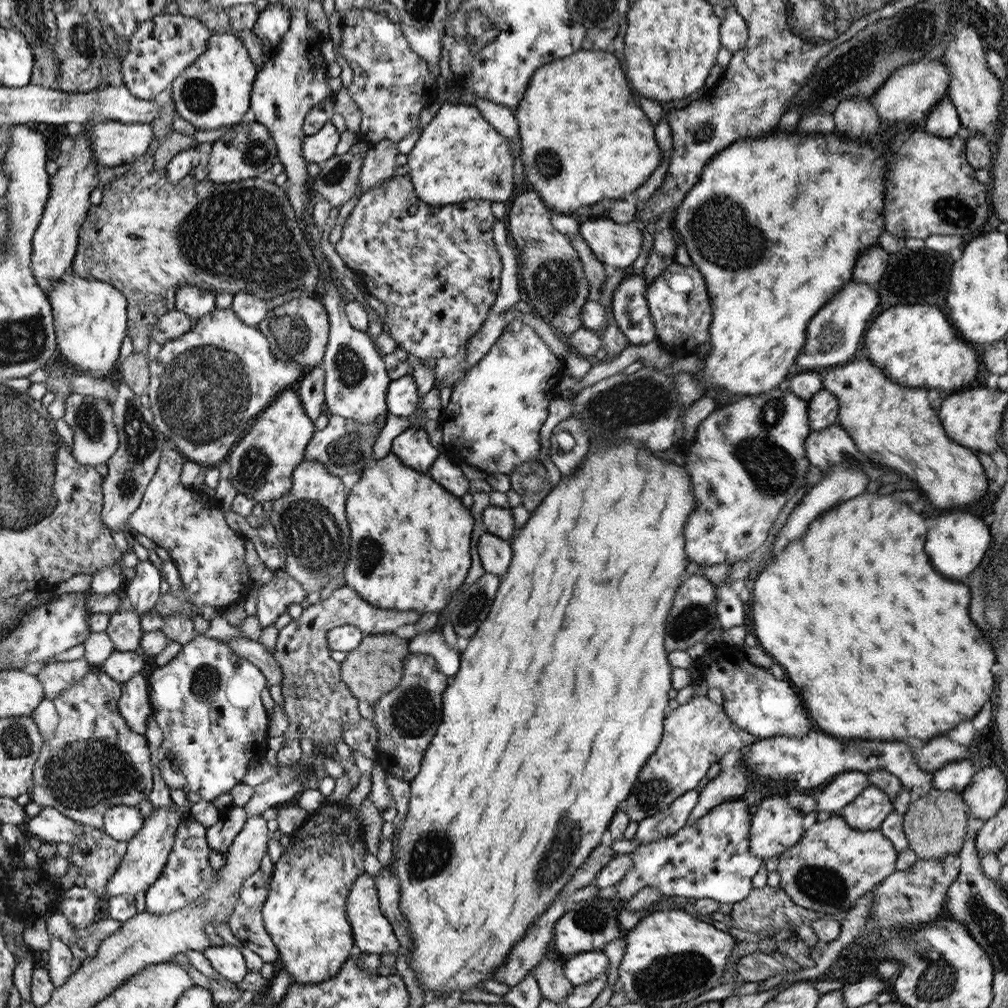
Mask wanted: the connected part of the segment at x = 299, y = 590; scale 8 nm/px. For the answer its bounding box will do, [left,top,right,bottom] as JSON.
[258,568,308,628]

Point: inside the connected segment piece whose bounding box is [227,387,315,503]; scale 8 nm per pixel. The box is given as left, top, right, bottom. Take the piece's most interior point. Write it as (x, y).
(262, 465)

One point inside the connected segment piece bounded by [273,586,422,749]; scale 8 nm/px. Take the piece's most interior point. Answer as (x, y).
(317, 703)

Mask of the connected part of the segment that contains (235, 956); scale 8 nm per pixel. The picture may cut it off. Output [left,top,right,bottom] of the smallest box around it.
[202,943,249,982]

